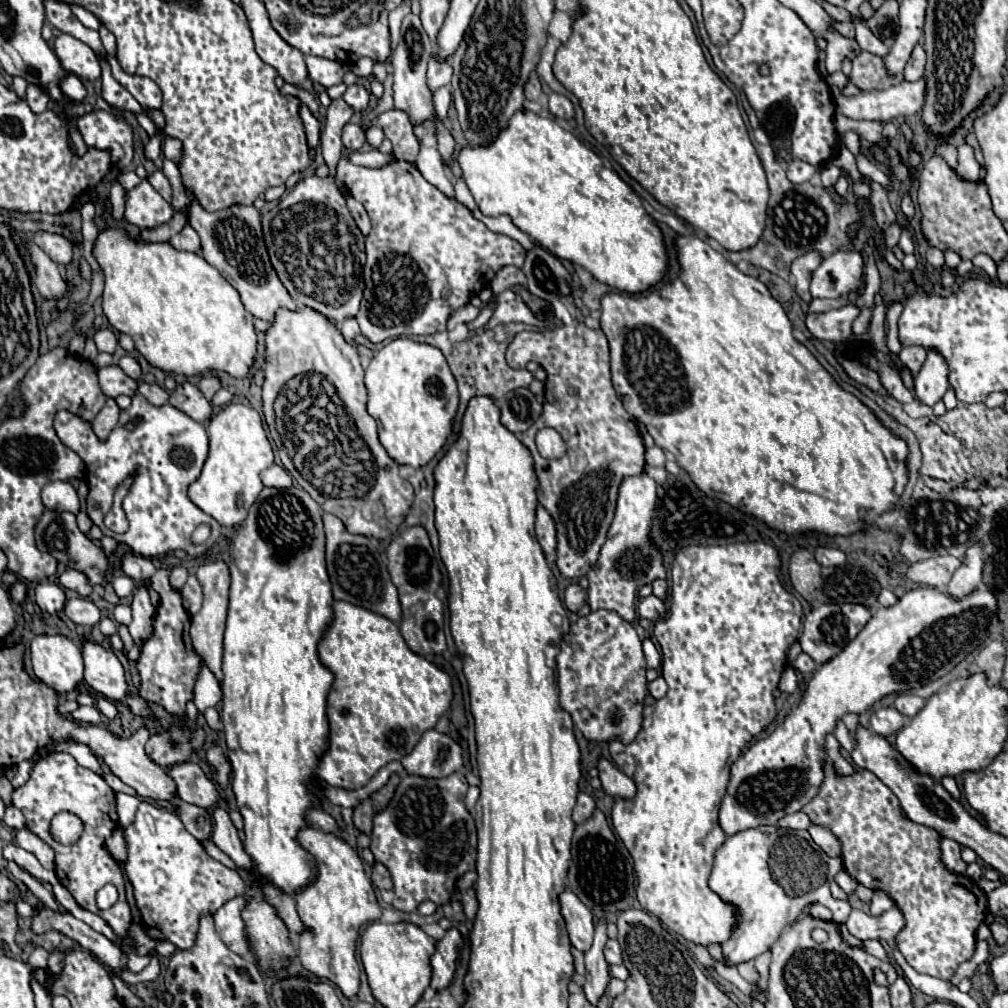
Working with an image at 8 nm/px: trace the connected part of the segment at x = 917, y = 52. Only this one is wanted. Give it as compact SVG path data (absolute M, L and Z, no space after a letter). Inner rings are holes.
M917 44L917 48L913 50L903 74L905 74L905 80L909 82L917 82L919 78L924 75L925 72L925 50L921 48L921 44Z

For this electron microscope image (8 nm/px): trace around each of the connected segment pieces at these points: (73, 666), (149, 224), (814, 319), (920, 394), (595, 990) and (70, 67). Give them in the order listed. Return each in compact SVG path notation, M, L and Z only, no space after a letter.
M37 636L31 642L35 676L59 694L71 694L83 682L83 658L79 646L67 636Z
M147 180L125 194L125 220L139 228L155 228L171 216L173 208Z
M855 304L829 310L823 314L807 314L807 328L817 340L845 342L851 336L851 324L861 314L861 308Z
M927 350L927 360L915 376L915 396L927 406L933 406L943 398L949 388L949 366L939 352Z
M597 922L595 930L595 940L589 952L585 952L585 982L583 982L583 992L587 1000L597 1006L601 996L605 994L605 988L609 984L609 964L603 956L603 946L607 942L605 934L605 922Z
M71 34L57 36L53 50L69 74L79 76L81 80L95 80L101 76L101 66L95 52Z

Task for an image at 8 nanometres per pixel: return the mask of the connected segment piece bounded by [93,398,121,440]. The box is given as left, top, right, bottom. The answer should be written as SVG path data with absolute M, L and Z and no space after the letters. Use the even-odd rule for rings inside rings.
M107 398L107 404L103 406L103 410L95 416L95 420L93 420L93 430L95 430L95 434L101 438L101 440L105 440L107 436L109 436L109 432L117 426L117 418L119 418L119 406L115 404L115 400L113 398Z

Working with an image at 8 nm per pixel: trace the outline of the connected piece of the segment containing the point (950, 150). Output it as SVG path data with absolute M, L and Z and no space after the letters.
M939 144L937 146L937 154L941 154L951 168L957 168L957 148L955 146L951 146L951 144L945 144L945 146Z

